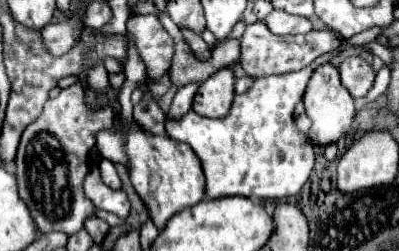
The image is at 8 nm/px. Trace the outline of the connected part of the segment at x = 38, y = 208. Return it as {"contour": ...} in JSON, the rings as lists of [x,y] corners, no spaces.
{"contour":[[[80,83],[62,89],[58,97],[48,99],[42,115],[30,123],[20,139],[16,153],[16,179],[20,197],[36,219],[40,233],[64,231],[68,235],[84,229],[84,221],[94,215],[94,205],[84,195],[84,177],[90,171],[90,149],[96,133],[112,127],[112,109],[90,111],[84,103]]]}

